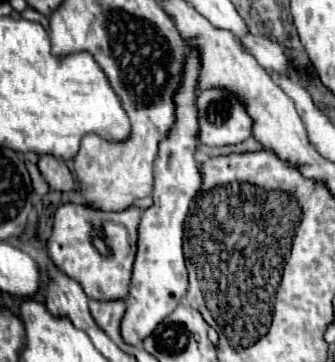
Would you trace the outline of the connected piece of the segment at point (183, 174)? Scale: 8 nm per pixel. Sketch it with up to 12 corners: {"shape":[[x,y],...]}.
{"shape":[[190,52],[154,162],[122,340],[140,346],[188,290],[184,218],[202,184]]}

